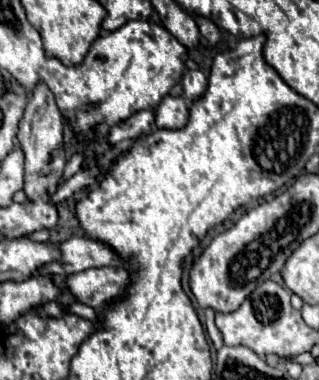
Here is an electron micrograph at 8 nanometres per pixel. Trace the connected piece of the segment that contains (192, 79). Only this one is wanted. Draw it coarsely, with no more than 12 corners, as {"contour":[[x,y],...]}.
{"contour":[[200,70],[182,76],[184,94],[190,102],[198,100],[208,86]]}

